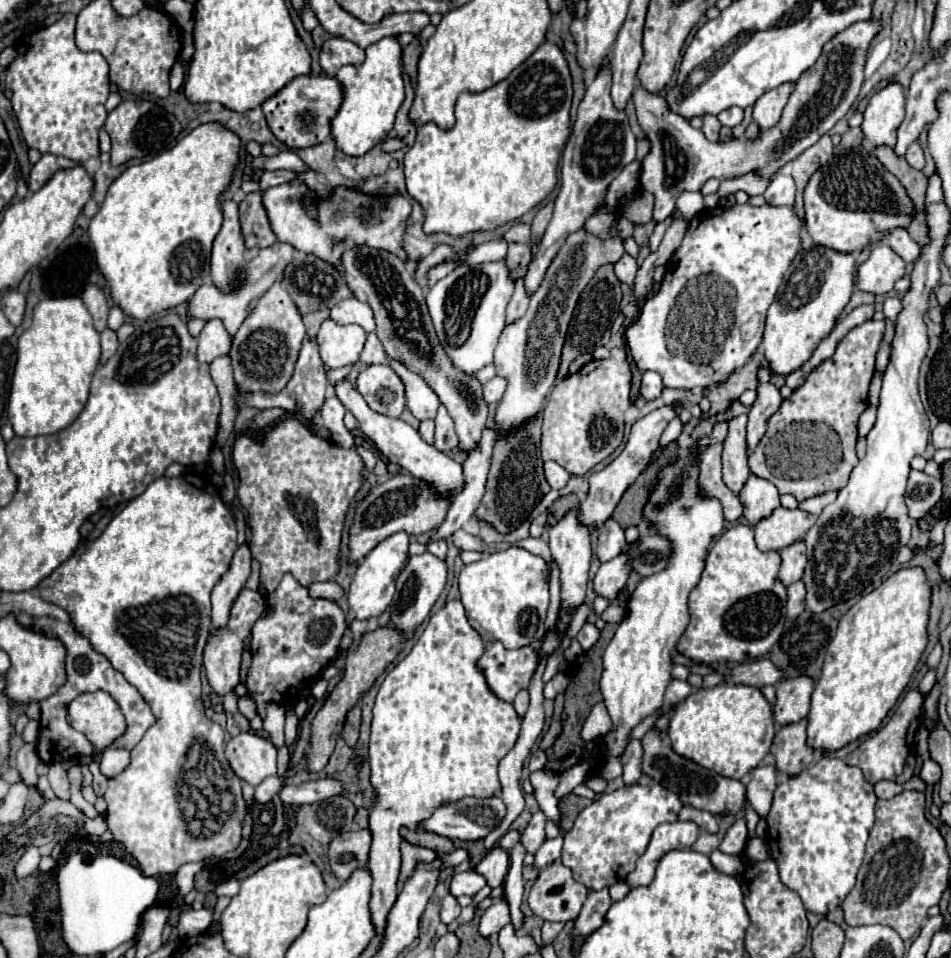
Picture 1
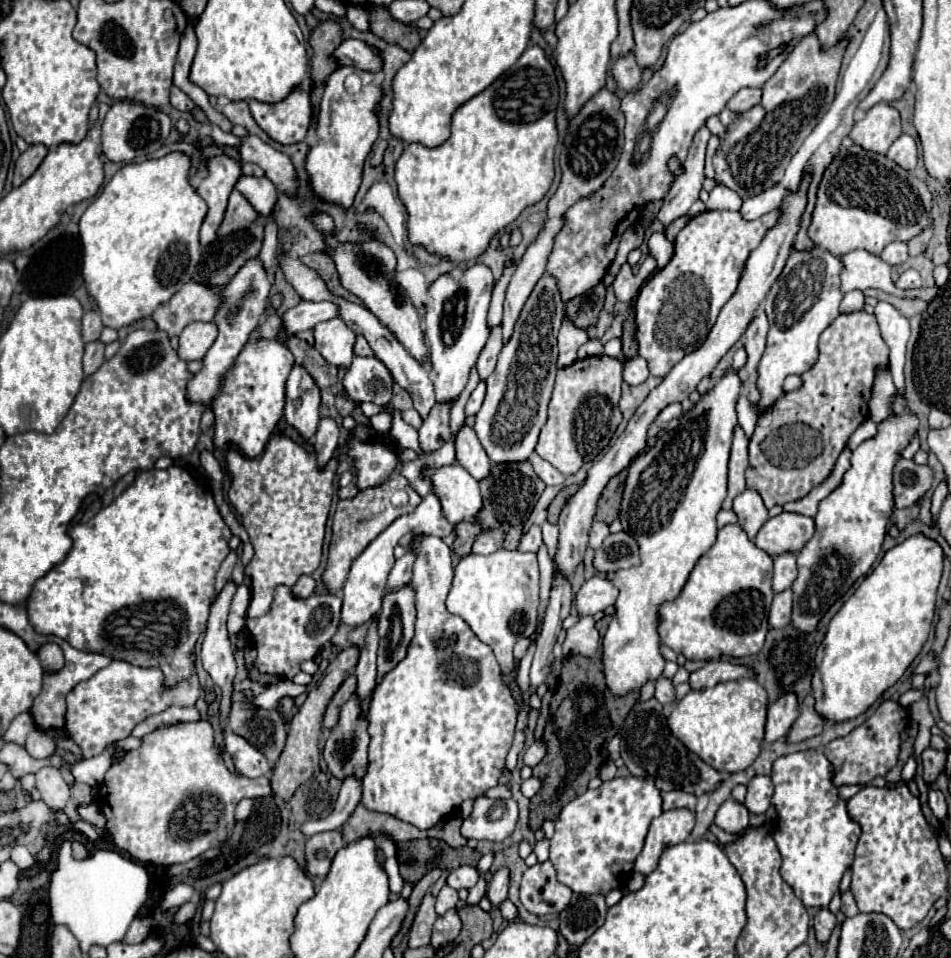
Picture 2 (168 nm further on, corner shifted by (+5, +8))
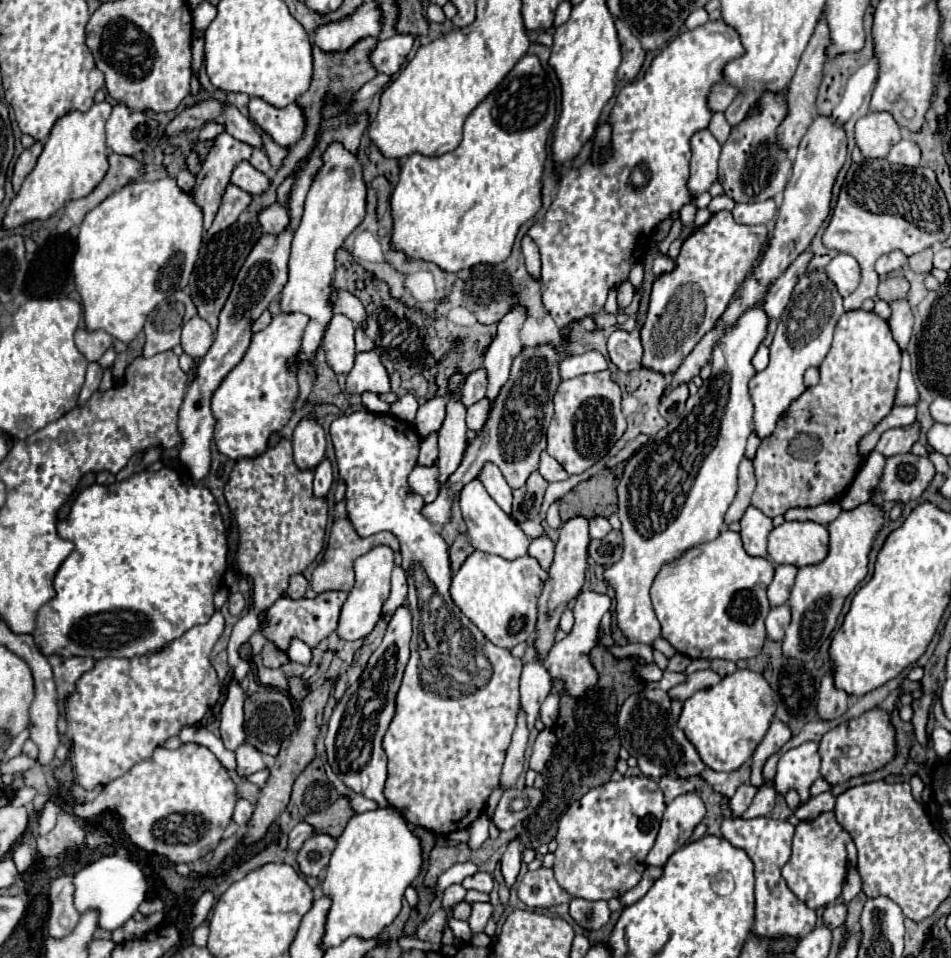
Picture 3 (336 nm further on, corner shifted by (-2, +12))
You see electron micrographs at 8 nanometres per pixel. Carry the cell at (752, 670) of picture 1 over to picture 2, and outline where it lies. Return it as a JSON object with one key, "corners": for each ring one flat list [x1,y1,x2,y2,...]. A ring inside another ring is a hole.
{"corners":[[707,661,707,665,695,673,691,673,691,689,715,687,721,681,733,681,741,677,755,677,755,671,749,665,739,665,731,661]]}

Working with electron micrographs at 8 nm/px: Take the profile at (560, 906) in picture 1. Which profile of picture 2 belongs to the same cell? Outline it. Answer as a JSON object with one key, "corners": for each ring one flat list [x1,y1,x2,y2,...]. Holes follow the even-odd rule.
{"corners":[[551,861,529,867,521,881,521,905,533,915,561,913,573,891,557,881,557,873]]}

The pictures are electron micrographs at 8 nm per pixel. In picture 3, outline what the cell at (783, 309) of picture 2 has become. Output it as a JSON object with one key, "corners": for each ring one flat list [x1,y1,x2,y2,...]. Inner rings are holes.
{"corners":[[814,271,810,277,802,275,794,287,788,311,782,313,774,341,770,345,770,365,752,377,748,383,754,405,754,433,758,439,772,437,778,421,786,415,790,405,806,391,802,375,808,367,820,365,830,349,832,331,844,313,842,297,824,271]]}

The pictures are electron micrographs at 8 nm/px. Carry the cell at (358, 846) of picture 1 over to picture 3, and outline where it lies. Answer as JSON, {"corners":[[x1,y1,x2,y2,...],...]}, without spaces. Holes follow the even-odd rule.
{"corners":[[324,833,312,835,298,851,296,861,298,861,300,871,310,877,320,877,322,875,320,871,324,871,324,867,330,861,330,853,334,851,334,845,336,841,332,837,326,837]]}

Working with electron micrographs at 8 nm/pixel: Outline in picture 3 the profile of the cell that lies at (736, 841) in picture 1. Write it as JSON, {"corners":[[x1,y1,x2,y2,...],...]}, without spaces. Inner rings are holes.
{"corners":[[744,783,744,785,740,785,740,787,736,789,734,797,730,799,730,809,732,809,734,817,740,817,740,815,750,807,756,791,758,791,758,787,754,787,754,785,750,785,750,783]]}

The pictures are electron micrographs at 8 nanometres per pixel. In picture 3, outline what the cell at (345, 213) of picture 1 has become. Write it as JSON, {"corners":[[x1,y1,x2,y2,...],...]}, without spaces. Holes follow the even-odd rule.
{"corners":[[242,161,234,167,230,181,236,187,248,191,250,195,258,195,258,193,262,193,262,189,266,189,268,177,264,173,258,173,258,169,254,169,248,161]]}

